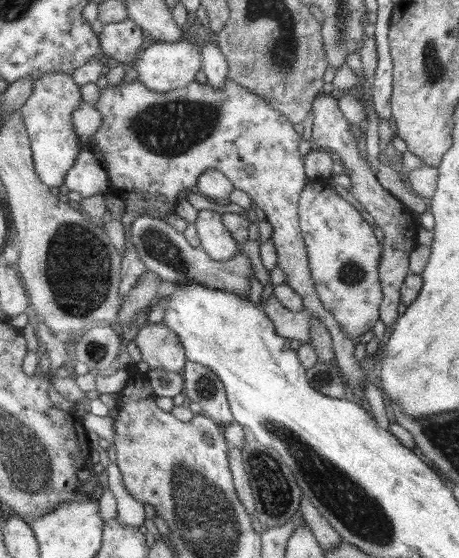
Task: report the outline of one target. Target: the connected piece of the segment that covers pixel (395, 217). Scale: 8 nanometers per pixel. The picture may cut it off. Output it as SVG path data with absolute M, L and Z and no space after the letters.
M320 92L312 102L313 125L312 137L320 149L327 150L340 161L346 169L351 181L351 194L359 200L361 206L373 216L377 226L383 232L383 245L378 277L382 289L382 302L379 308L380 319L387 327L394 326L399 319L400 290L405 277L409 273L409 254L419 245L417 242L419 224L414 214L399 199L396 199L388 190L377 181L371 171L371 165L363 152L363 144L354 141L349 131L349 122L338 107L337 94L324 95Z

